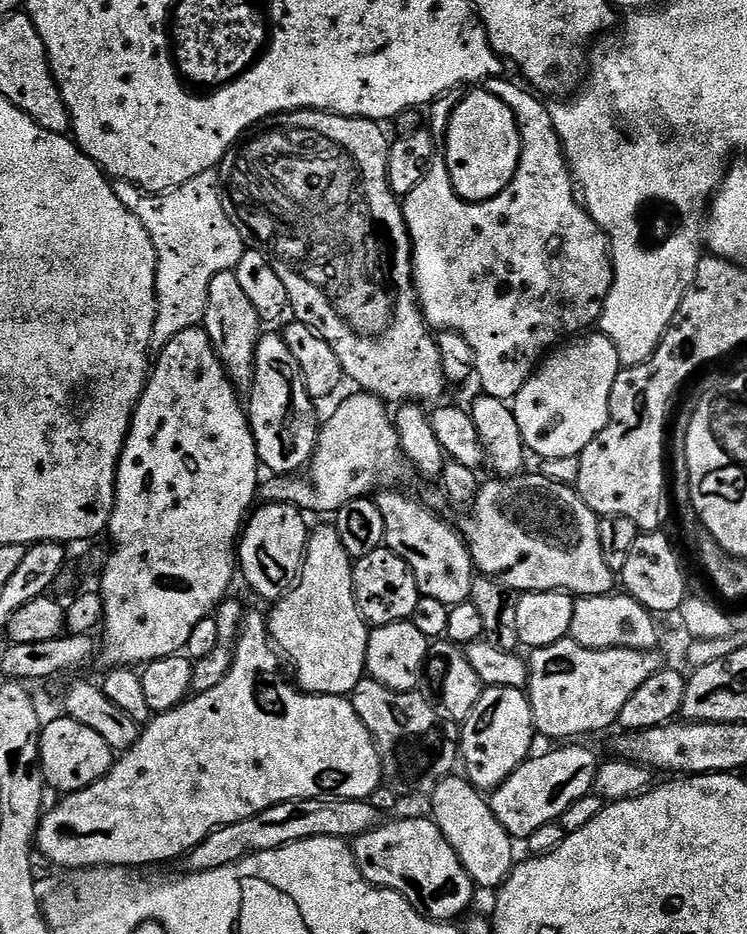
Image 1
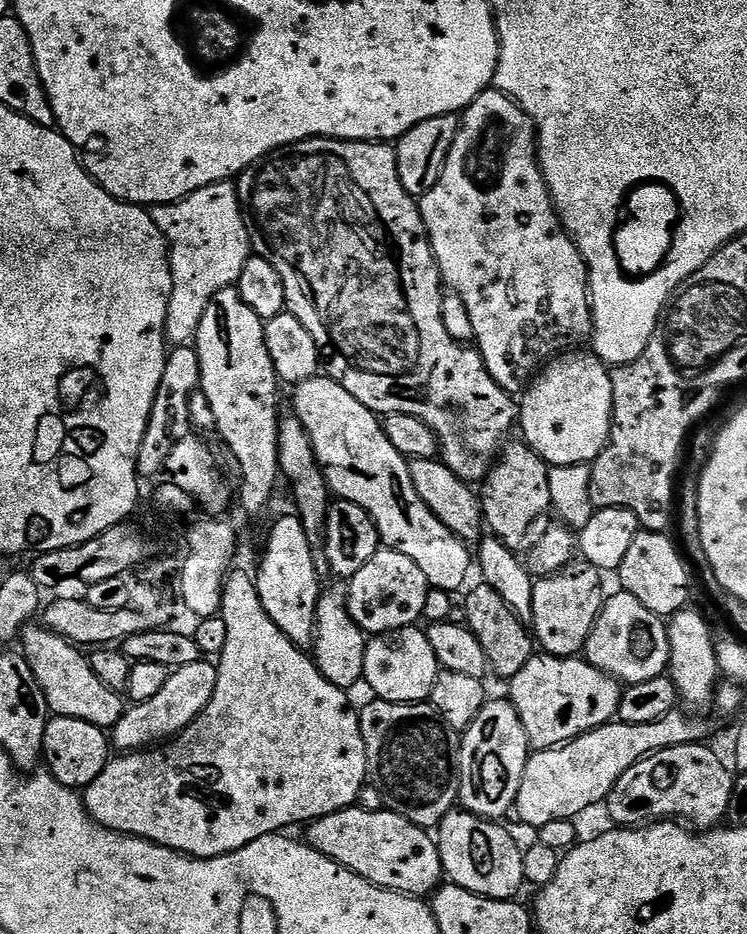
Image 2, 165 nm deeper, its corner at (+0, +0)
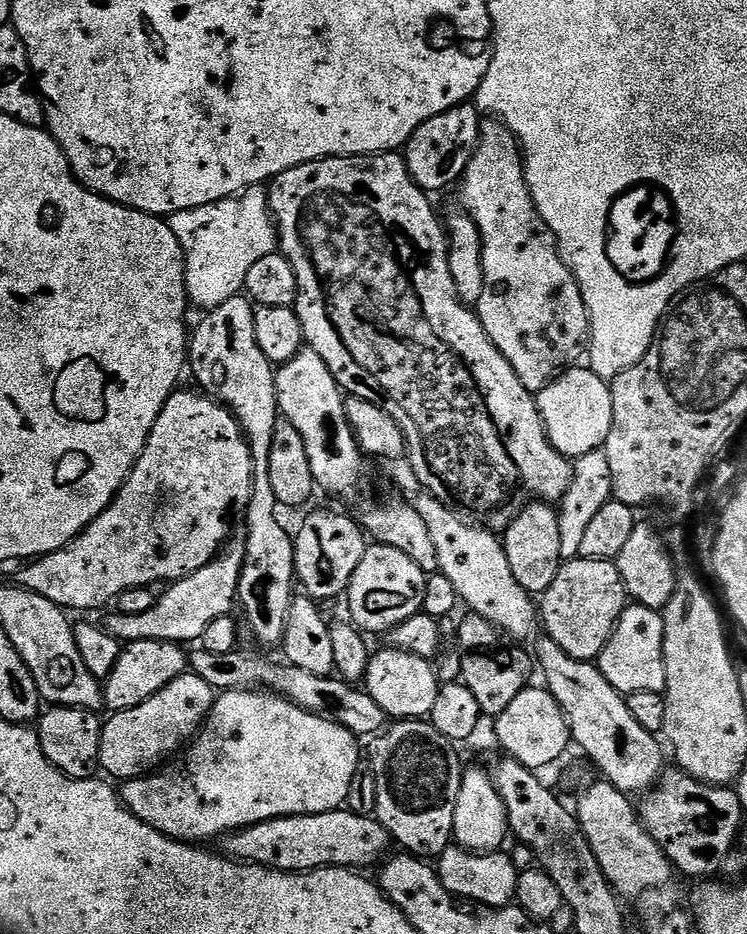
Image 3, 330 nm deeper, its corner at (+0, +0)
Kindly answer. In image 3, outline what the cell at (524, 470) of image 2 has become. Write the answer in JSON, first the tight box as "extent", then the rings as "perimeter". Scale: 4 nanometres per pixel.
{"extent":[502,502,562,594],"perimeter":[[[529,502],[502,533],[506,558],[510,562],[510,574],[529,594],[543,594],[550,582],[558,578],[562,554],[562,534],[557,509],[548,502]]]}

